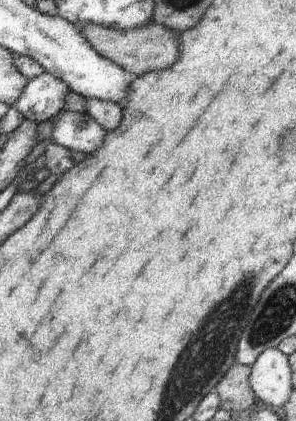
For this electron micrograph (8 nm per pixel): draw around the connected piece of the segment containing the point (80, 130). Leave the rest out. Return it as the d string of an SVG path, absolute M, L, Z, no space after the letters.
M65 110L53 120L52 138L58 145L86 155L103 146L106 130L89 113Z

